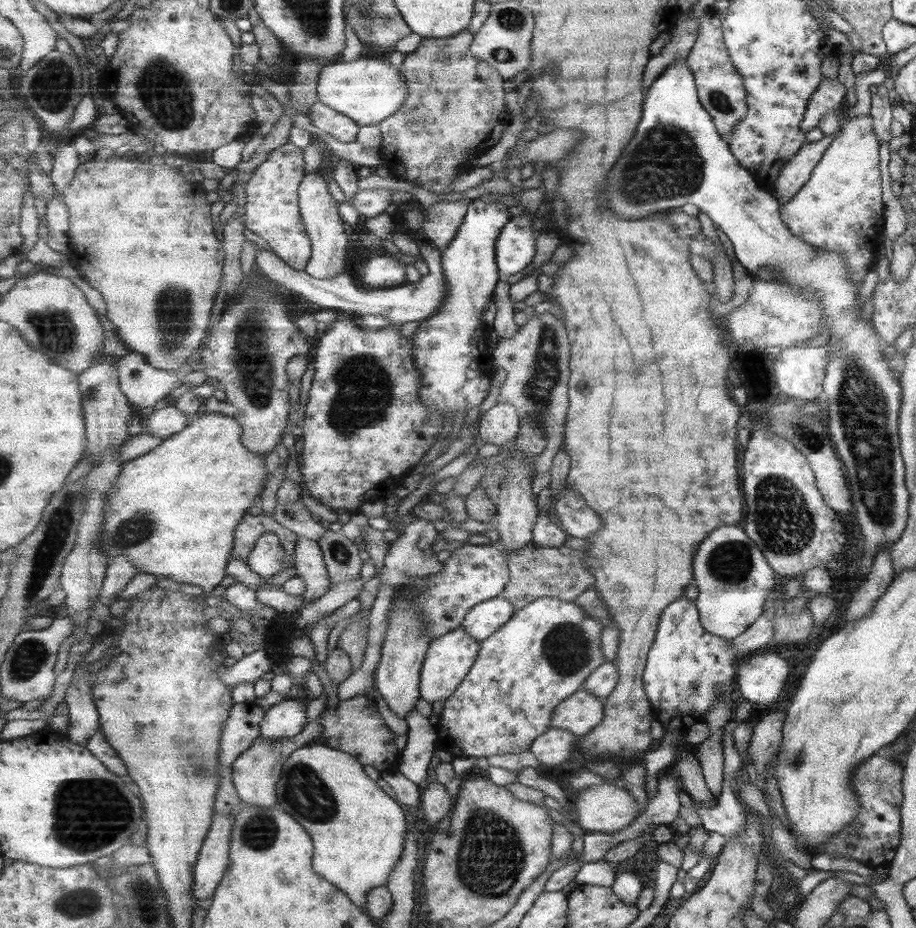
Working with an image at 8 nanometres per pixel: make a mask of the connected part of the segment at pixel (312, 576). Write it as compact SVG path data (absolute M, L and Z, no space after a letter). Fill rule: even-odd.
M300 535L296 545L296 568L298 574L306 579L308 590L303 595L304 602L298 602L296 606L318 600L330 590L333 580L325 558L323 548L318 541Z

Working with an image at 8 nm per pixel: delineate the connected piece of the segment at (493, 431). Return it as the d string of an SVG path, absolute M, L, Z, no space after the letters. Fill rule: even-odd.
M498 402L483 414L479 428L480 440L508 446L508 443L516 441L522 432L522 414L518 407Z

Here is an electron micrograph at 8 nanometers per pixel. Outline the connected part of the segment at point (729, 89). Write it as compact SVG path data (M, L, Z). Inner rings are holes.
M711 10L699 18L698 36L694 41L692 53L690 53L687 60L690 68L694 70L695 85L700 104L712 116L712 121L714 121L714 125L716 125L716 129L720 134L727 137L734 132L738 122L744 120L746 116L746 87L744 87L742 75L738 73L737 67L730 59L722 28L720 26L718 28L710 26L710 22L706 22L706 18L716 18L718 20L718 13Z

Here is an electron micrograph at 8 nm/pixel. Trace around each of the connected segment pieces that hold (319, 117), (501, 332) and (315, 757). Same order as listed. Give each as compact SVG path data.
M320 100L313 106L311 116L318 129L343 142L355 142L360 132L358 121Z
M503 277L501 283L498 284L496 292L496 299L498 299L498 310L497 321L495 322L495 330L501 339L514 338L516 334L520 333L522 326L516 321L516 314L519 307L514 305L510 293L512 293L512 284Z
M320 740L320 744L308 744L296 750L284 765L282 780L279 782L280 807L314 834L314 842L318 846L318 854L314 858L314 866L318 874L334 882L340 890L354 900L356 906L366 908L369 895L378 886L390 884L390 878L398 862L401 862L408 841L409 822L402 809L401 802L392 798L376 780L368 776L364 764L358 757L331 748Z

